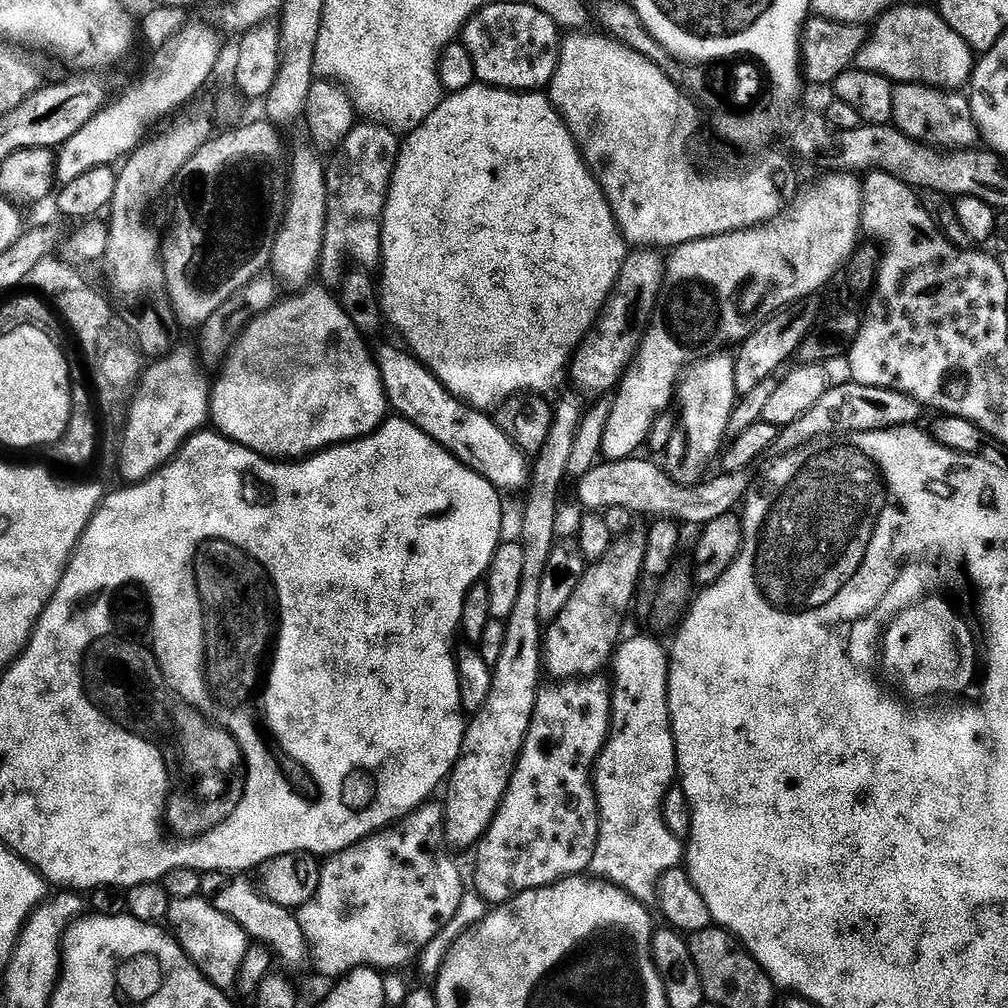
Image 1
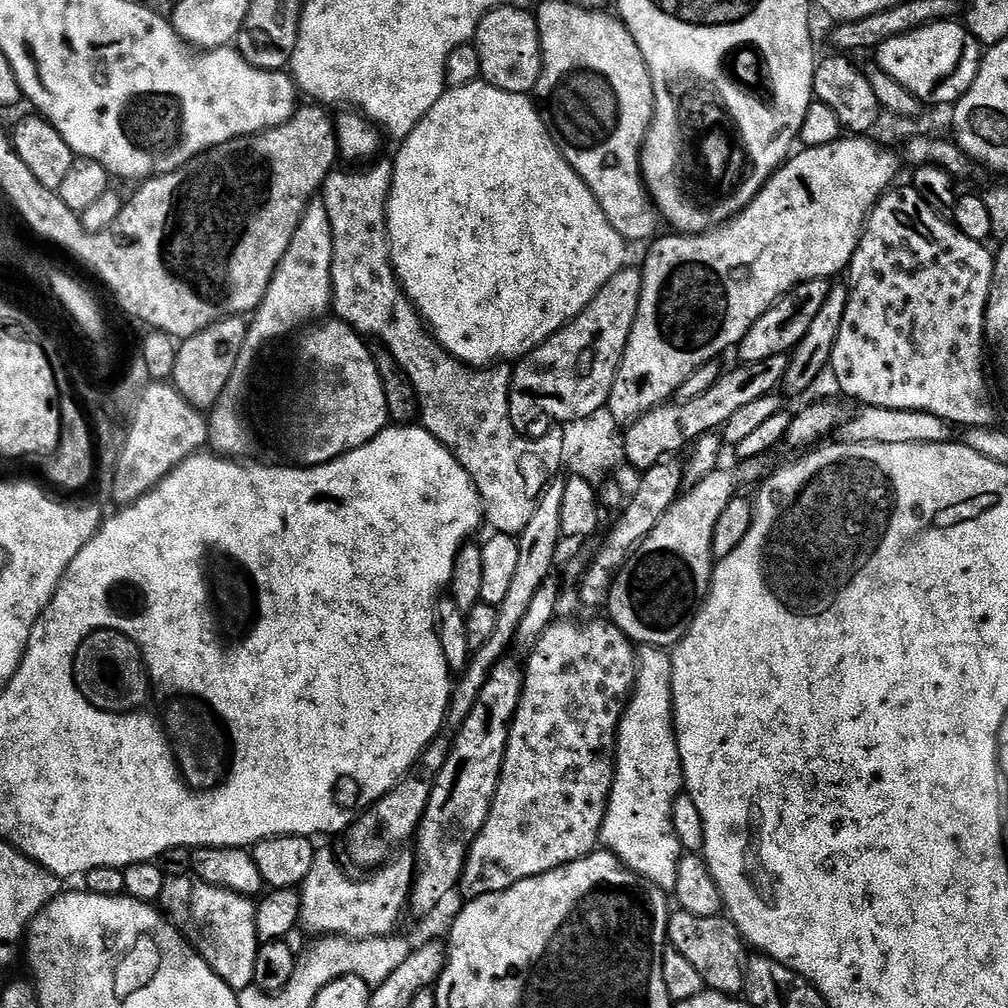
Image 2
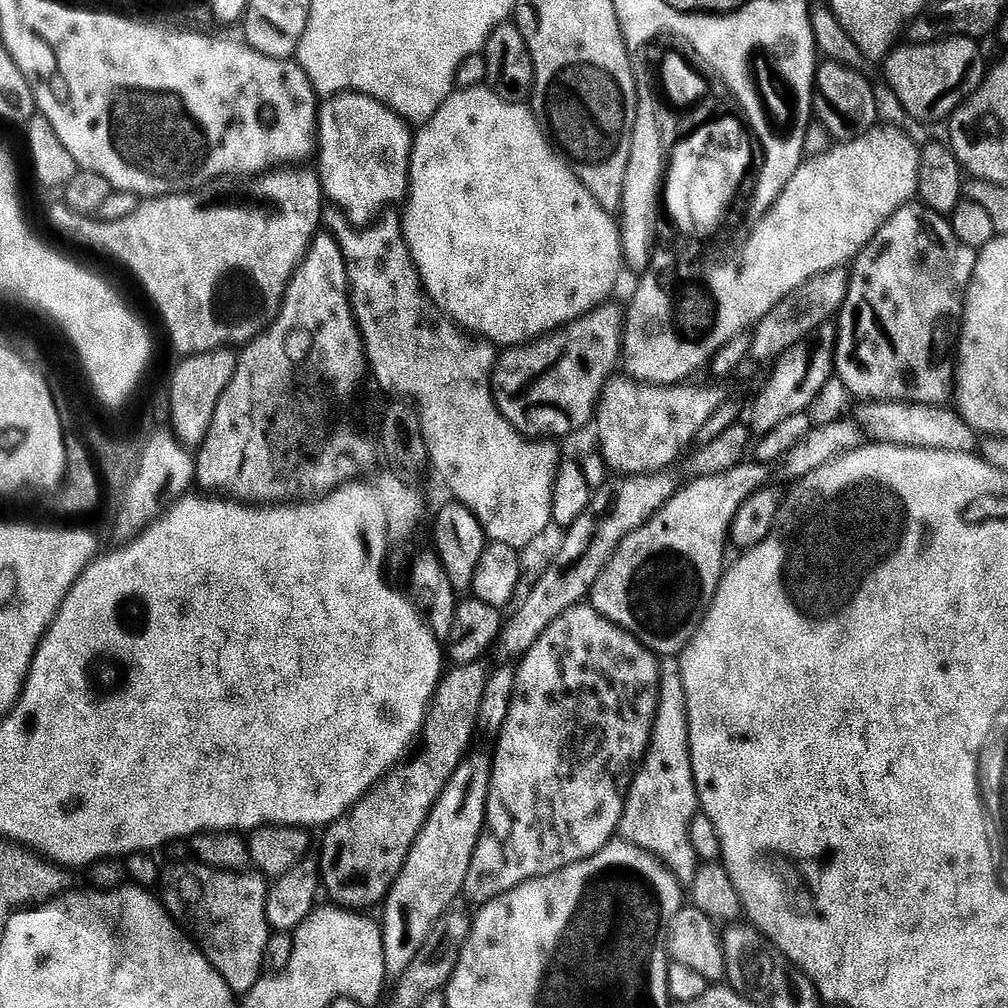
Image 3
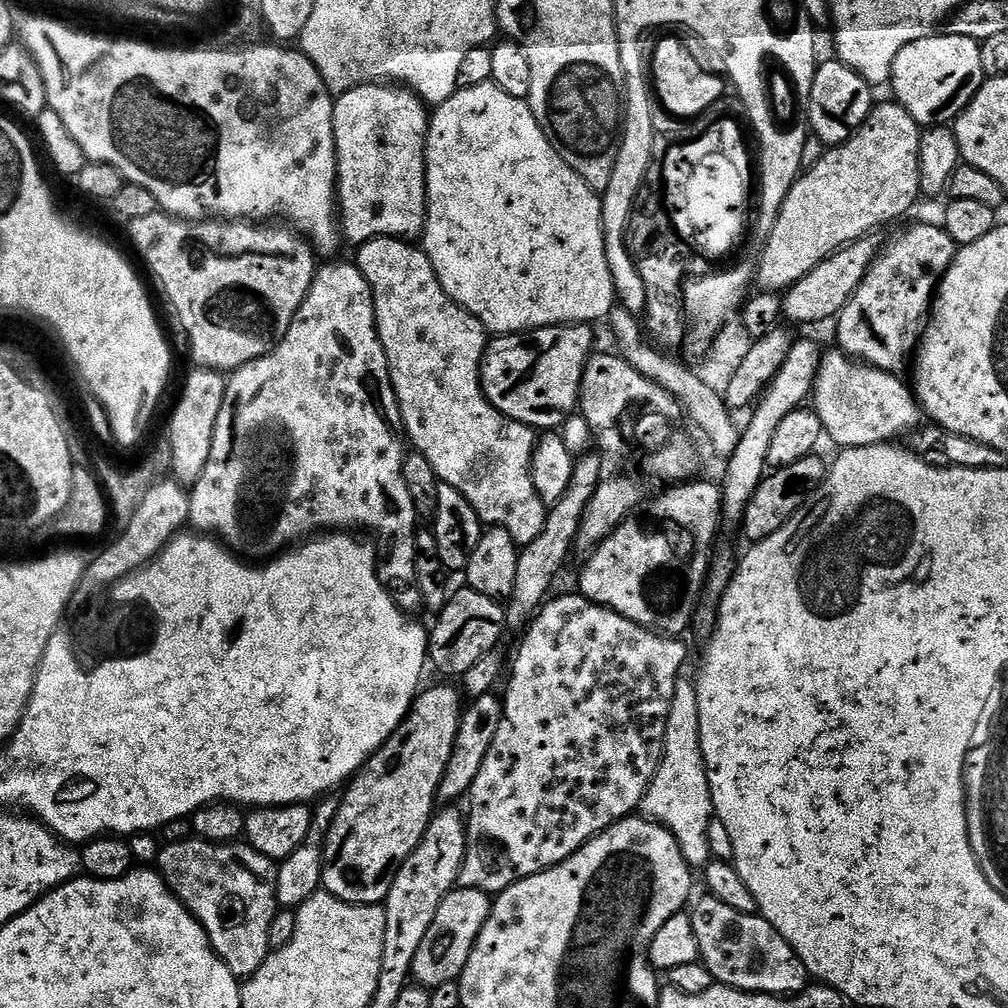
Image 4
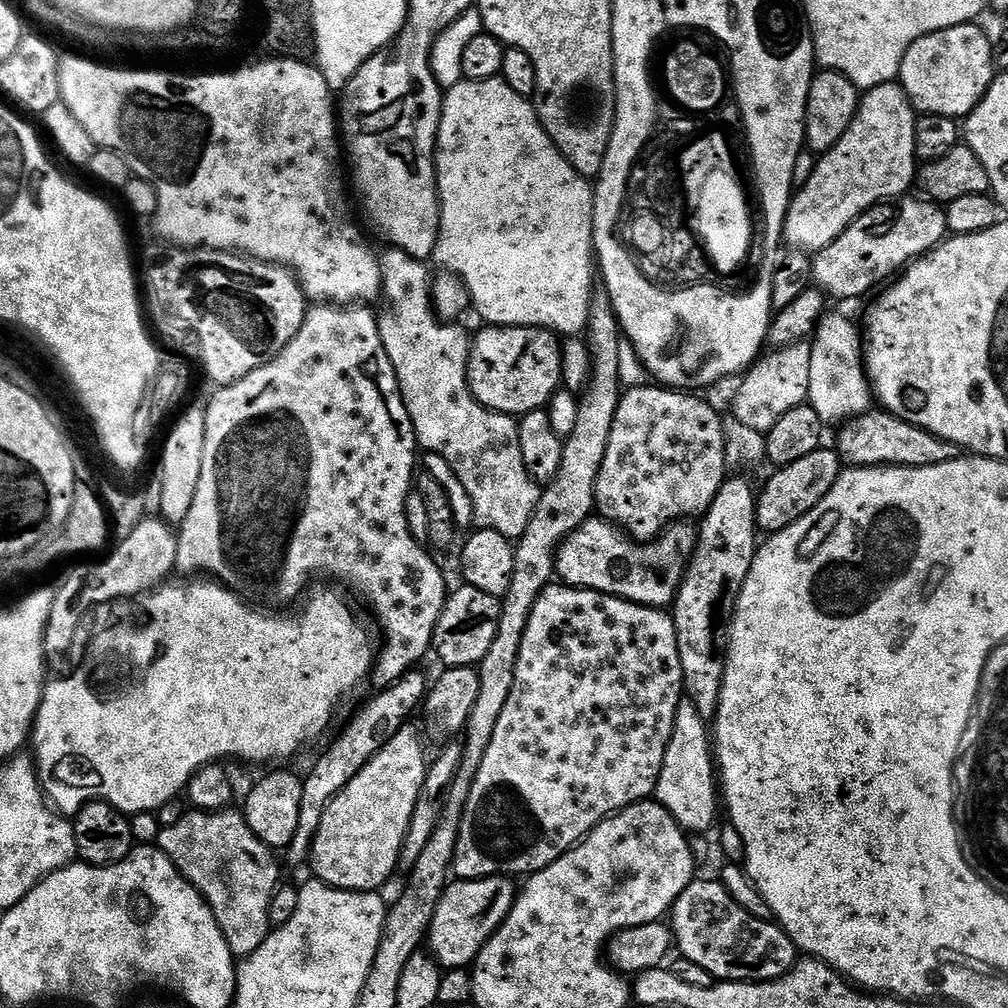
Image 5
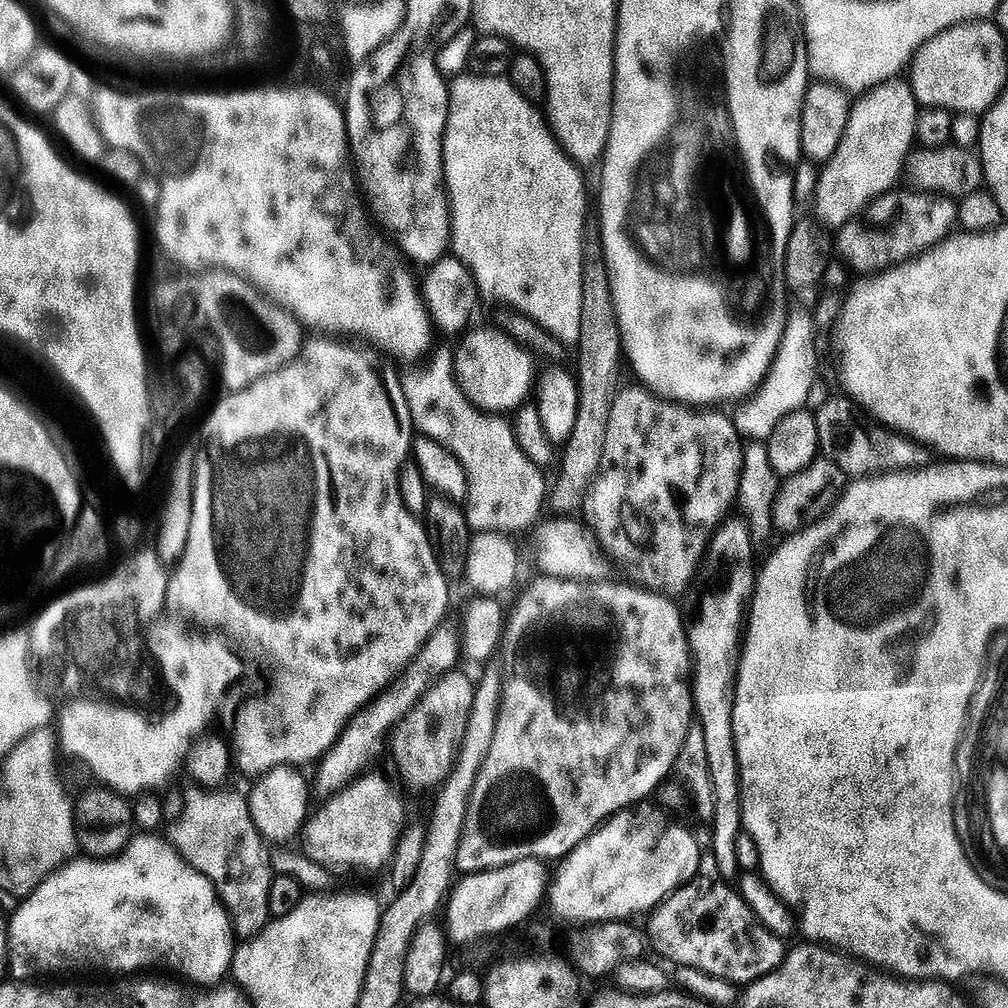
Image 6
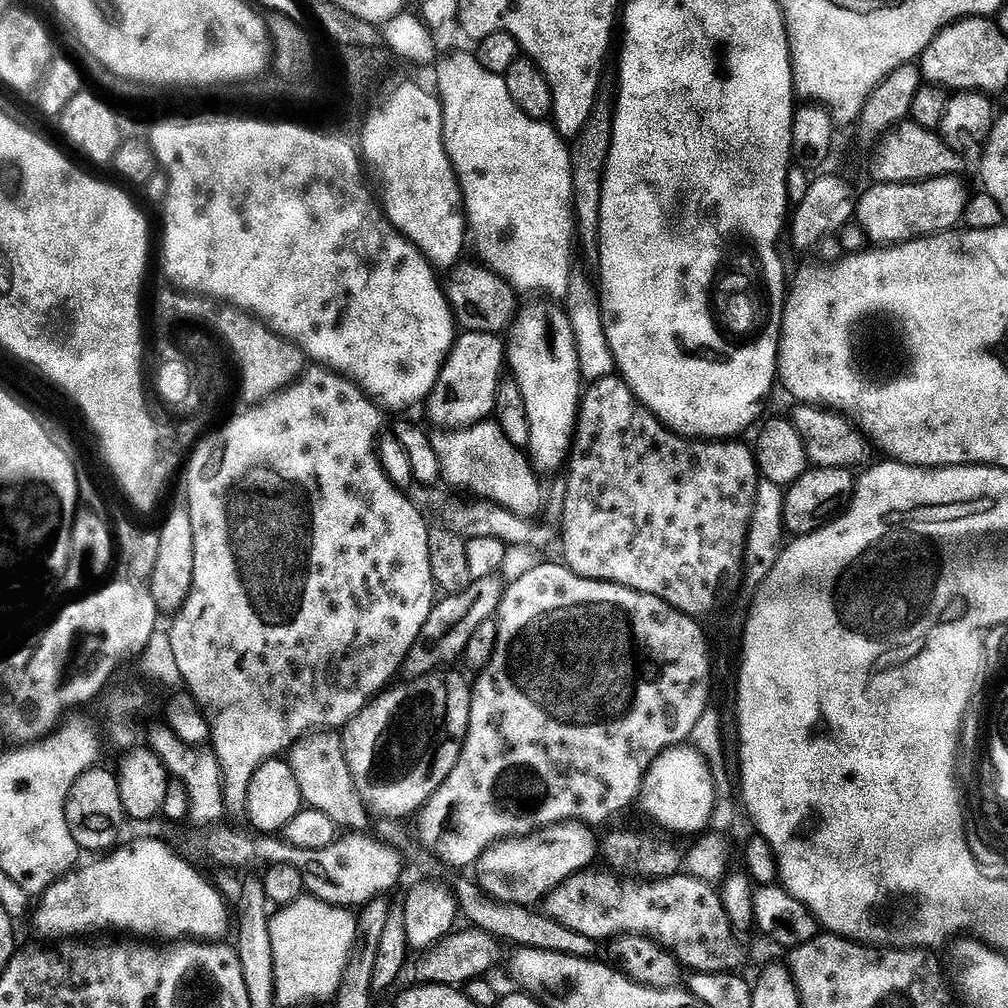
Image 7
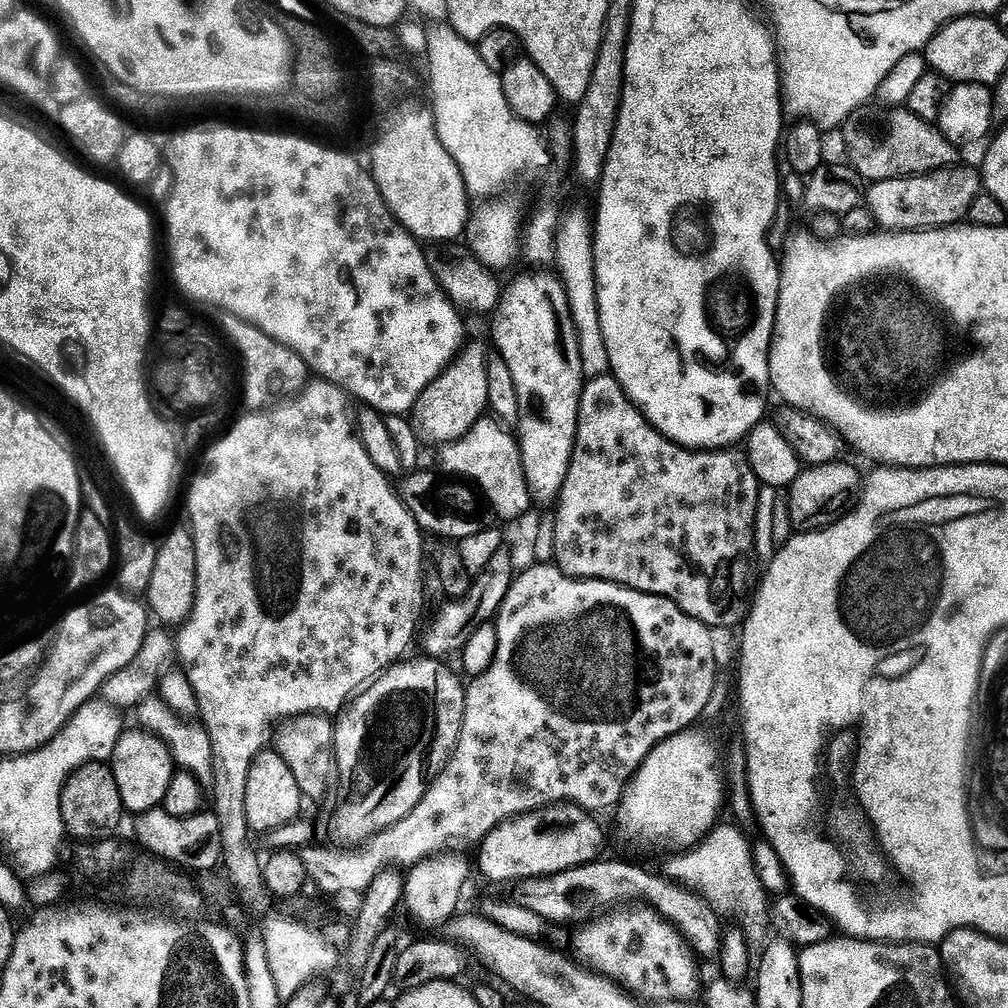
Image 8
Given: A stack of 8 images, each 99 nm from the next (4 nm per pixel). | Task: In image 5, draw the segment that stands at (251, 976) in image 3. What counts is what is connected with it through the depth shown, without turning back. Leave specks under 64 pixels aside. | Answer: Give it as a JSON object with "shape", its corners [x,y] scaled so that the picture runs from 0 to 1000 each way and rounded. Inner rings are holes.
{"shape":[[[219,804],[217,806],[184,805],[181,815],[174,819],[159,822],[157,840],[165,846],[169,855],[186,873],[200,887],[200,891],[208,899],[224,935],[228,938],[231,949],[250,948],[260,935],[264,935],[268,918],[266,908],[268,897],[275,881],[279,880],[278,861],[274,858],[271,842],[265,841],[248,823],[238,804]]]}

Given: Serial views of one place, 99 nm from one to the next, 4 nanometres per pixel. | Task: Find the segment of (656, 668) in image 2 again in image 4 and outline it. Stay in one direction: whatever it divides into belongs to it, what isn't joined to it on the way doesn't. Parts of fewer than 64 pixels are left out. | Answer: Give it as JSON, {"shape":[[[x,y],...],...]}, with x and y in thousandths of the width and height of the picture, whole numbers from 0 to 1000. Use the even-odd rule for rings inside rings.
{"shape":[[[676,673],[671,678],[669,696],[665,700],[659,751],[641,784],[634,805],[644,813],[651,814],[675,836],[683,860],[694,863],[707,852],[702,834],[702,820],[708,813],[706,785],[702,775],[702,760],[696,748],[694,717],[692,716],[692,688],[686,674]]]}

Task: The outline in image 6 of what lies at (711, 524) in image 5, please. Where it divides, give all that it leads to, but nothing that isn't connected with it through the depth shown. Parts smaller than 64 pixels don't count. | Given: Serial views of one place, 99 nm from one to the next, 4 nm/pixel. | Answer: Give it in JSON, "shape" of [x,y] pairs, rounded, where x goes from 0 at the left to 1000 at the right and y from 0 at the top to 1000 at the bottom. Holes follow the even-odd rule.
{"shape":[[[724,514],[720,516],[717,522],[713,525],[712,531],[707,535],[704,541],[704,556],[707,556],[710,560],[715,560],[716,563],[722,563],[722,579],[718,579],[715,581],[711,587],[702,587],[698,592],[694,595],[694,604],[690,607],[690,612],[688,615],[685,615],[685,618],[682,620],[683,625],[683,641],[687,645],[687,700],[688,703],[688,710],[691,715],[693,715],[697,710],[700,710],[700,718],[694,718],[695,720],[702,720],[702,724],[704,724],[704,728],[706,728],[706,722],[708,724],[712,724],[712,722],[716,722],[716,724],[720,724],[720,720],[726,719],[726,701],[730,698],[730,673],[734,669],[734,653],[736,650],[736,628],[740,623],[740,604],[743,602],[744,596],[750,585],[750,577],[752,574],[751,564],[746,564],[746,547],[748,547],[748,541],[746,539],[745,534],[745,526],[742,523],[742,517],[738,514]]]}

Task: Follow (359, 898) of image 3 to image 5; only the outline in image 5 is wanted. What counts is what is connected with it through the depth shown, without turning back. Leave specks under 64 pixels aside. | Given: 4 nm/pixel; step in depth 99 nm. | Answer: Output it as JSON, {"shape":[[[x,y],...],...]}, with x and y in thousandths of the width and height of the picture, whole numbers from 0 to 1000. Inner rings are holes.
{"shape":[[[412,717],[400,718],[379,740],[375,748],[363,761],[344,778],[327,796],[323,808],[319,808],[319,819],[310,836],[308,861],[319,876],[328,881],[338,881],[341,885],[373,885],[397,861],[397,845],[408,821],[408,813],[424,774],[427,759],[425,742],[421,739],[422,727],[412,722]]]}

